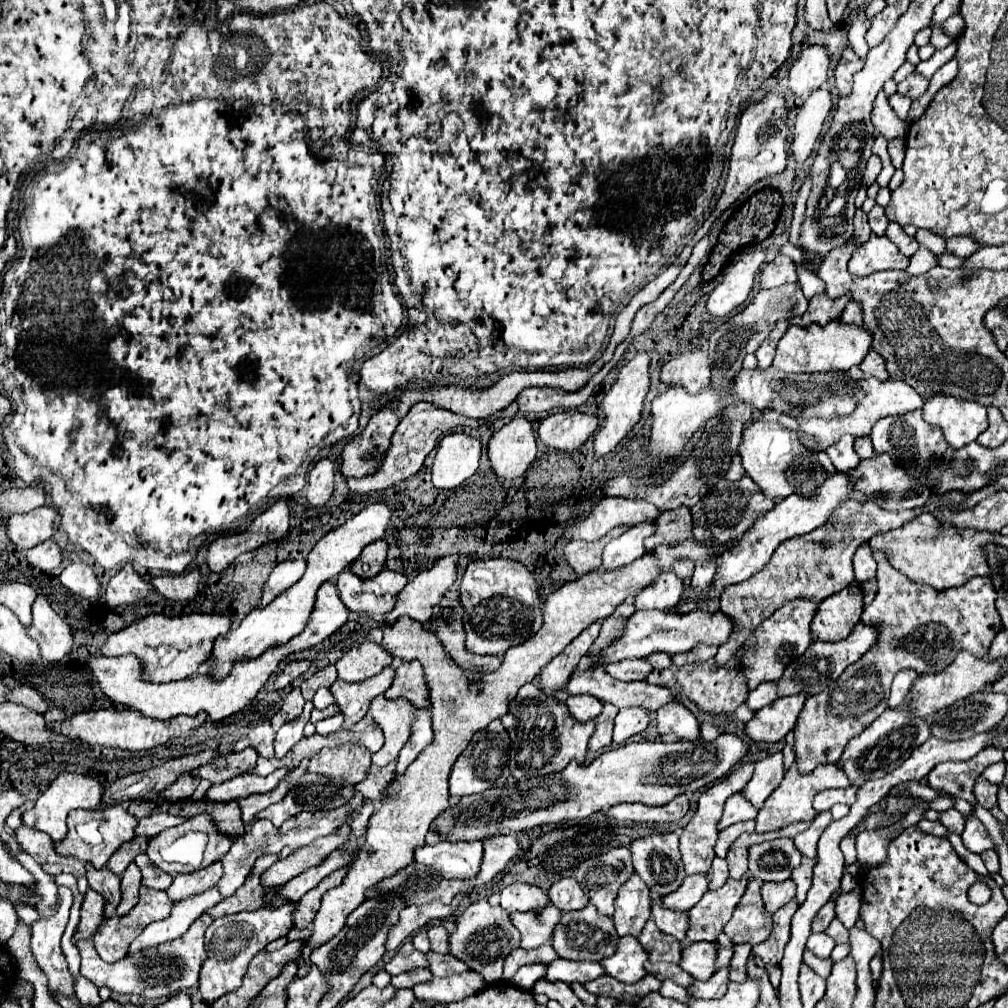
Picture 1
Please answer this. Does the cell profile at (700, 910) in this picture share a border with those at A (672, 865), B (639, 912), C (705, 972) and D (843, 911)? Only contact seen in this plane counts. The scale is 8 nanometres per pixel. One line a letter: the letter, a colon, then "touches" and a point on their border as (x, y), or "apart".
A: apart
B: apart
C: touches (700, 941)
D: apart

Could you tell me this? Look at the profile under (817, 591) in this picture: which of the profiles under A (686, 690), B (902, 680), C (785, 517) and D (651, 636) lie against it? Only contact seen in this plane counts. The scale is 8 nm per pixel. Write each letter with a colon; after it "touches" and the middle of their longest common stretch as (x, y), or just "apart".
A: touches (728, 661)
B: apart
C: touches (777, 547)
D: touches (733, 625)

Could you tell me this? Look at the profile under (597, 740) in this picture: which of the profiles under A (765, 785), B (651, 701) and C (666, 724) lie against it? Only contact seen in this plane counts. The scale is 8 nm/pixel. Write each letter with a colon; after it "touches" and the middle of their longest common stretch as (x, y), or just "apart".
A: apart
B: touches (613, 704)
C: apart

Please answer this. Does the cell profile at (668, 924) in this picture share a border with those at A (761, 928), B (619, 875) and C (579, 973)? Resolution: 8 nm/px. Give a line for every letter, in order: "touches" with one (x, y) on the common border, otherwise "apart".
A: apart
B: apart
C: apart

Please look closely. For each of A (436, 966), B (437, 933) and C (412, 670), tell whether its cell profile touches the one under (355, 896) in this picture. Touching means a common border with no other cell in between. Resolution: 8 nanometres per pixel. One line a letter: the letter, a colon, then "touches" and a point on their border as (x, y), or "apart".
A: apart
B: apart
C: touches (423, 675)

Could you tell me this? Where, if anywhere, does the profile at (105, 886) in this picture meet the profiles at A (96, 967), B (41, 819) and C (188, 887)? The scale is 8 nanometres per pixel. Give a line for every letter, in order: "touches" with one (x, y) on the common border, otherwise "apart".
A: apart
B: apart
C: apart

